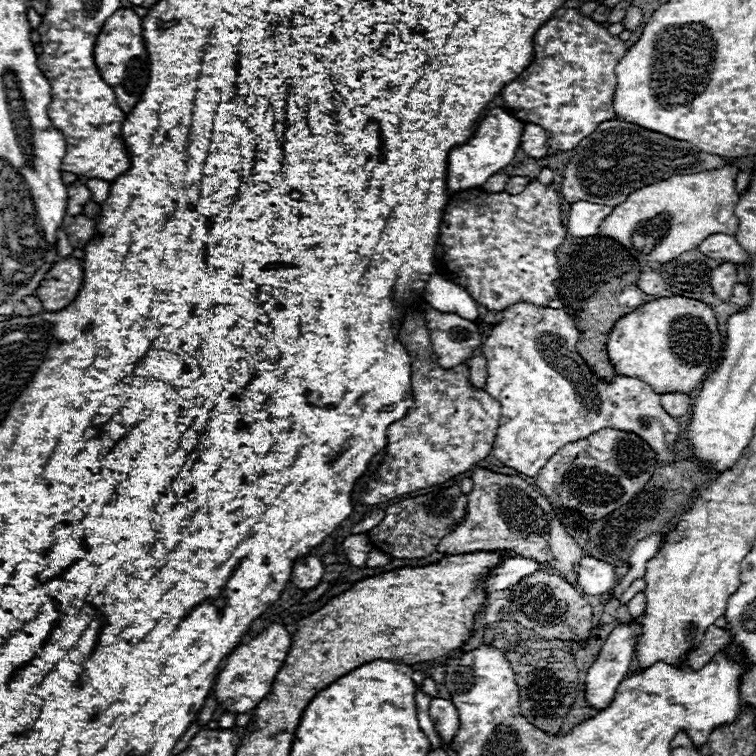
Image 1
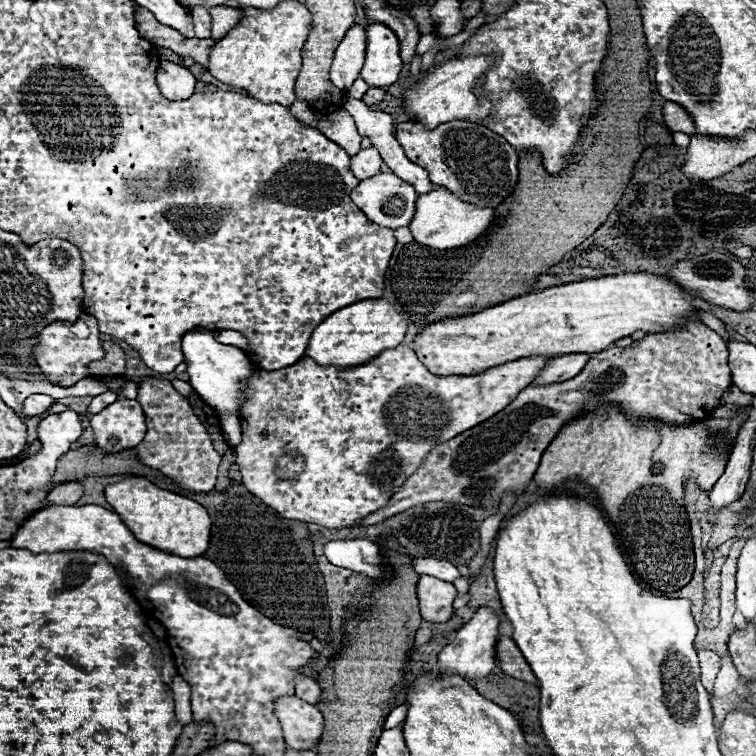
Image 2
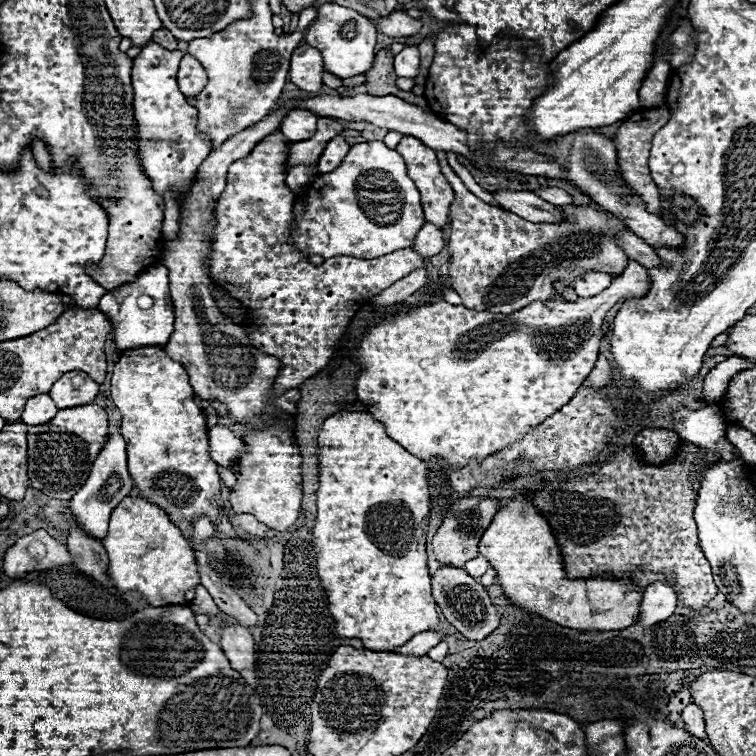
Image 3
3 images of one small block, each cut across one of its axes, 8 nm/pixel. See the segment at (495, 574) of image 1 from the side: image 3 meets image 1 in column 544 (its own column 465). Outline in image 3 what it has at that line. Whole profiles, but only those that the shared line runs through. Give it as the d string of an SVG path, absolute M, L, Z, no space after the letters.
M478 556L478 558L468 560L468 562L464 564L464 570L466 570L470 576L474 576L474 578L480 578L480 576L486 572L486 568L488 568L488 560L486 560L484 556Z

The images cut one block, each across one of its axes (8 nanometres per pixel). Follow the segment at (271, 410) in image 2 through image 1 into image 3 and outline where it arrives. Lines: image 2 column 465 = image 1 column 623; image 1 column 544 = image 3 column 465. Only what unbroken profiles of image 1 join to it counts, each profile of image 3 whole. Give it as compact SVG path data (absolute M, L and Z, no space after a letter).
M630 260L630 264L626 266L626 270L622 272L622 276L618 276L616 280L612 280L612 284L602 290L598 296L590 296L590 298L578 298L576 302L566 302L566 300L538 300L518 312L514 312L512 316L508 314L492 314L488 310L468 310L464 306L454 306L448 304L444 300L434 302L434 304L426 304L416 308L414 312L406 312L406 314L396 314L394 318L384 320L382 324L378 324L376 328L372 328L364 340L358 344L354 358L356 362L362 366L360 378L356 380L356 394L358 398L366 404L368 412L382 424L386 424L386 432L392 440L396 440L398 444L402 444L406 450L412 450L414 456L418 458L436 458L440 456L442 460L448 462L448 466L464 466L468 464L468 460L472 458L486 458L498 450L502 450L506 444L512 444L514 440L520 440L526 432L530 432L532 428L536 428L546 416L550 416L552 412L558 412L558 408L562 408L564 404L568 404L574 396L574 392L582 386L582 382L586 380L586 376L592 372L596 360L598 360L598 348L600 342L604 338L602 334L602 320L604 316L610 312L610 308L620 300L620 298L638 298L640 294L646 294L648 290L648 272L646 268L642 268L638 262Z

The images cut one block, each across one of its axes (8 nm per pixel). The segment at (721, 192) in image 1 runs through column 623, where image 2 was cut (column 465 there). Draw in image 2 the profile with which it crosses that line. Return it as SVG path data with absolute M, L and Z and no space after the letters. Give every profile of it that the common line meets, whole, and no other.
M438 188L434 192L428 192L426 196L418 196L416 218L408 228L414 234L416 242L436 250L450 250L466 246L472 240L476 240L476 236L480 236L488 228L492 216L494 216L492 208L478 208L474 204L466 204L458 200L454 194L450 194L446 188Z

